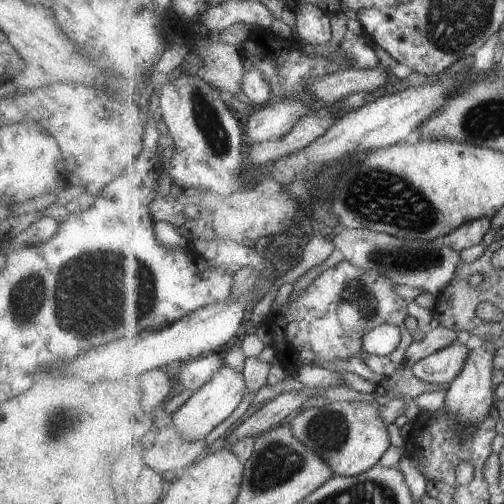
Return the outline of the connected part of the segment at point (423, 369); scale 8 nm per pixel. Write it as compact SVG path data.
M454 343L415 363L412 366L413 373L421 381L433 385L445 385L446 383L451 385L464 368L469 352L467 346Z

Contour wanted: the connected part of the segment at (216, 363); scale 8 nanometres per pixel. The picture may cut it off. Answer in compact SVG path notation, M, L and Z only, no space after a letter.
M221 351L205 354L203 357L192 359L174 372L174 378L179 378L179 388L187 388L197 393L212 375L224 366Z

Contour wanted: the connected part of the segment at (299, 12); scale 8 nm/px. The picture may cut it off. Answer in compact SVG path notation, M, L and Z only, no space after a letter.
M314 5L292 8L296 16L295 31L304 43L309 45L331 42L331 15Z

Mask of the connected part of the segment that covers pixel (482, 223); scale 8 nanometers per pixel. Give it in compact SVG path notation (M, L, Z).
M490 215L471 219L441 240L447 247L454 248L456 252L461 252L469 246L483 243L485 234L491 230L491 222L493 222L493 218Z

